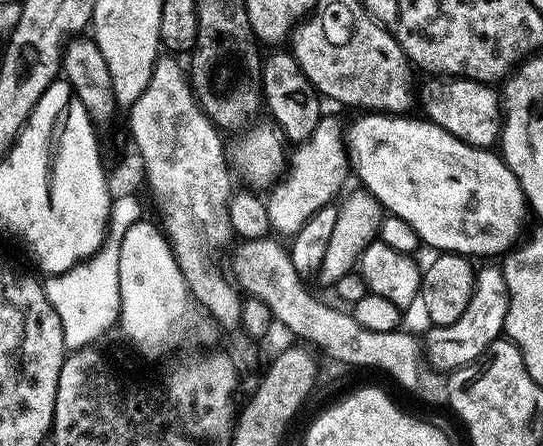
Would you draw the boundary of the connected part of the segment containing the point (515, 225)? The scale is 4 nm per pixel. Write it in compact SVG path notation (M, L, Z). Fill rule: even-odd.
M361 113L358 116L358 119L350 127L346 126L343 131L345 150L349 152L349 166L352 174L355 179L357 175L358 181L361 182L358 184L372 194L388 214L403 217L403 221L407 221L407 225L411 225L411 229L415 229L415 233L426 248L428 246L434 247L434 252L437 253L452 253L466 257L474 257L473 255L497 255L496 257L501 257L522 238L521 226L525 223L525 211L527 215L525 194L515 177L515 173L511 173L511 169L496 150L467 145L463 141L459 141L459 137L447 133L447 129L439 129L439 125L430 123L424 117L409 119L413 117L388 113Z

